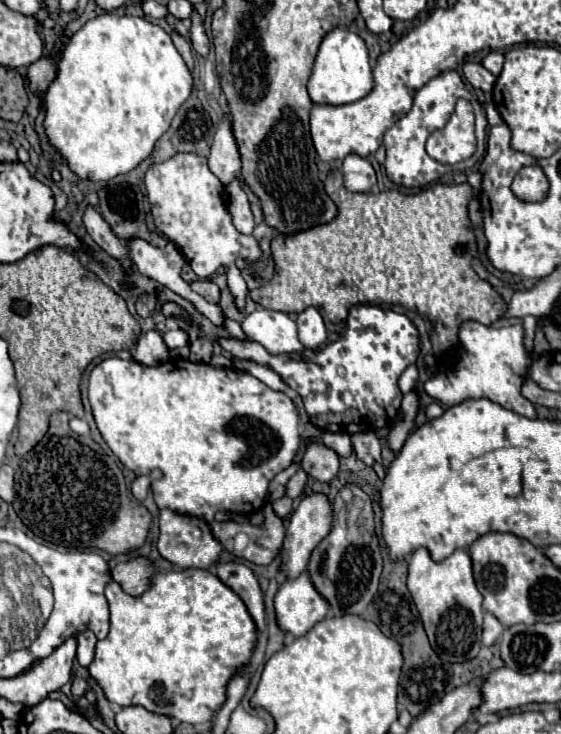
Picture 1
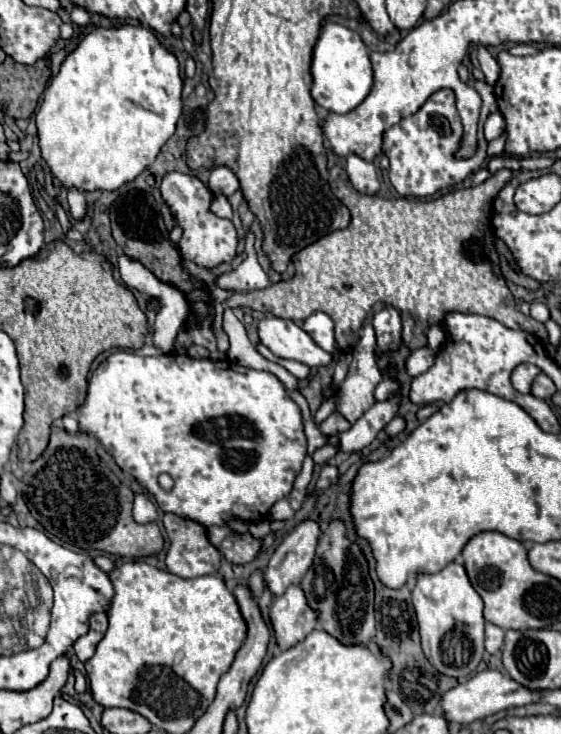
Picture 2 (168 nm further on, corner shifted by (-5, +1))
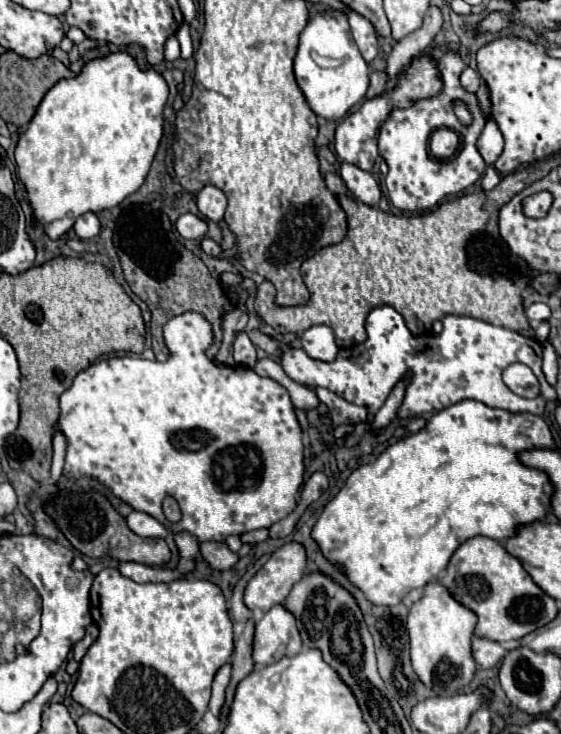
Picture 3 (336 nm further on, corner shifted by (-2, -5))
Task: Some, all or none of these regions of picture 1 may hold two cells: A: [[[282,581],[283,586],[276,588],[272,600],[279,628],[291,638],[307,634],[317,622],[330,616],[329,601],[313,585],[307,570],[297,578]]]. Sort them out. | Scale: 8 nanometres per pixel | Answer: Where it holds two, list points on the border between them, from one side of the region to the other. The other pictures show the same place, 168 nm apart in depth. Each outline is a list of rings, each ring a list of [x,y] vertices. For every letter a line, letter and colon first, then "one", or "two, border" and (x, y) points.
A: one

